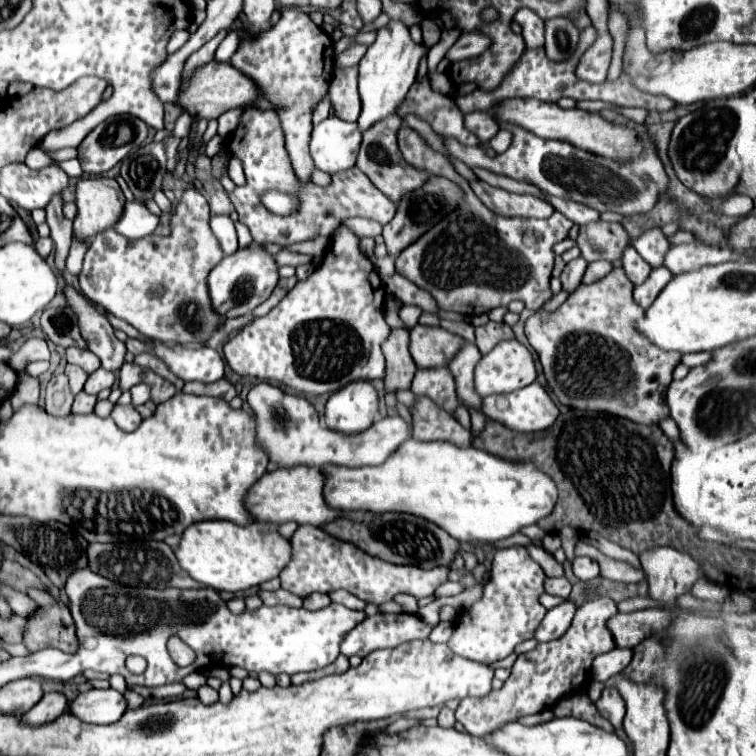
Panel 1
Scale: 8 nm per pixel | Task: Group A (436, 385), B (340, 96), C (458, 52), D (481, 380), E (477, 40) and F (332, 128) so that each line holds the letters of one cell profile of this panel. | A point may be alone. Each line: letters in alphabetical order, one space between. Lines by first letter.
A
B
C E
D
F

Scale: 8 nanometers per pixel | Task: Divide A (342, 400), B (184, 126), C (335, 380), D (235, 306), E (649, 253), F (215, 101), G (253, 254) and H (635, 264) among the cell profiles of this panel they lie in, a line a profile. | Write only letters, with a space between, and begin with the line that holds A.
A
B
C
D G
E
F
H

